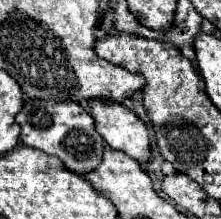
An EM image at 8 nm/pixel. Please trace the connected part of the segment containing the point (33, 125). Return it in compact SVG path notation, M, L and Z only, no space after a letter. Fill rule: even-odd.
M24 97L22 111L16 117L18 125L22 127L20 131L20 143L26 147L40 149L48 155L56 155L70 171L76 175L86 175L92 171L104 153L104 139L94 131L94 121L88 115L84 107L80 107L74 101L32 101Z

